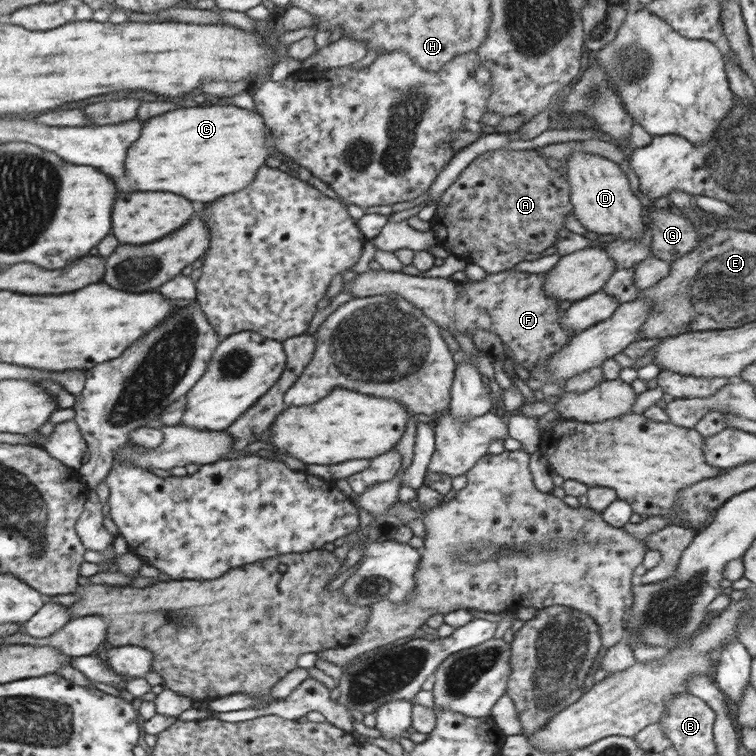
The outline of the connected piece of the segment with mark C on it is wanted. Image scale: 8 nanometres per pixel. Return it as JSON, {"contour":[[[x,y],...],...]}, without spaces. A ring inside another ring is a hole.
{"contour":[[[205,104],[203,108],[179,108],[149,118],[143,124],[141,140],[129,148],[129,160],[125,160],[125,168],[129,168],[129,188],[133,192],[173,192],[193,202],[213,202],[219,196],[236,194],[245,188],[253,180],[255,172],[263,167],[265,158],[271,155],[265,144],[265,126],[261,116],[232,105]]]}

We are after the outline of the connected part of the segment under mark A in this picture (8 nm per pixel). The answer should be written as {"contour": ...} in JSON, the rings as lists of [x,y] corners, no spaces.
{"contour":[[[500,149],[478,154],[435,203],[436,211],[429,221],[434,244],[448,253],[482,268],[486,274],[507,271],[522,260],[537,260],[545,248],[554,244],[563,220],[572,214],[568,185],[558,172],[547,166],[547,159],[535,149]]]}

